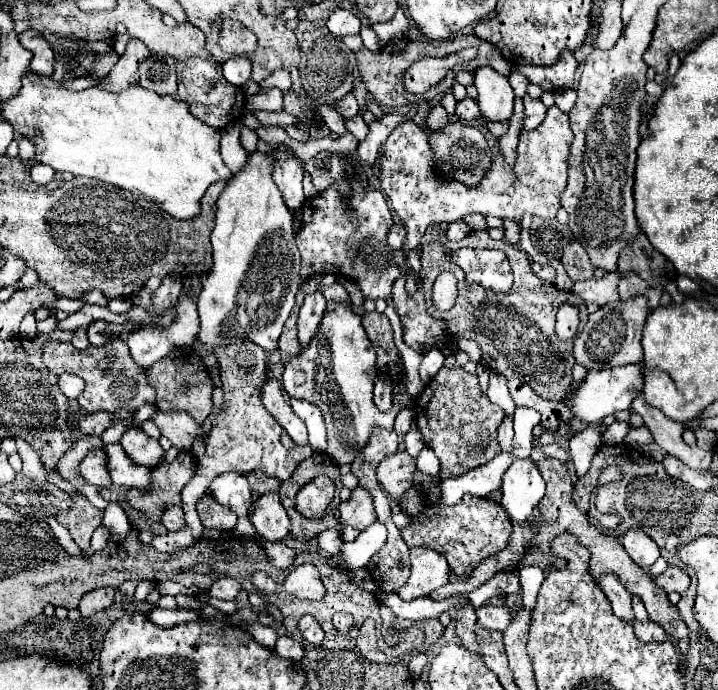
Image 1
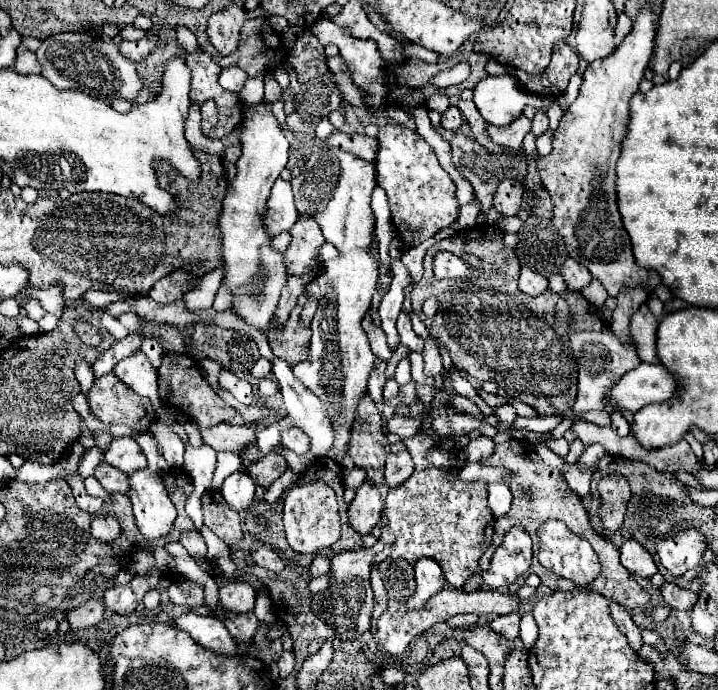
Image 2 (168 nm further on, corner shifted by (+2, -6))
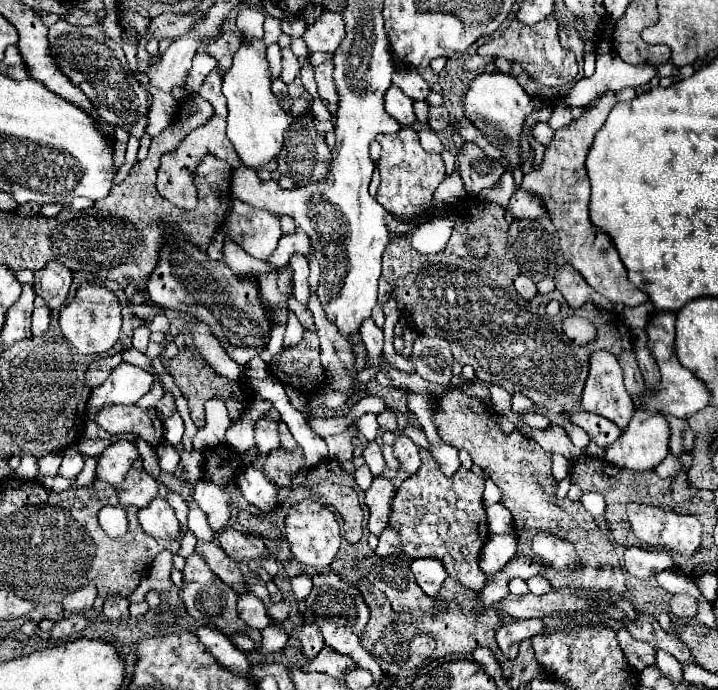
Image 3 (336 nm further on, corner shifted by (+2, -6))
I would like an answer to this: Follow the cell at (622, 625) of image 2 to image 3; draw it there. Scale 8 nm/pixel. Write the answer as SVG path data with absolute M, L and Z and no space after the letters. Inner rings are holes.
M620 628L616 638L618 638L618 642L626 654L626 660L630 660L630 666L634 666L634 670L640 672L644 666L654 664L654 654L656 654L654 646L650 646L648 642L634 640L626 628Z

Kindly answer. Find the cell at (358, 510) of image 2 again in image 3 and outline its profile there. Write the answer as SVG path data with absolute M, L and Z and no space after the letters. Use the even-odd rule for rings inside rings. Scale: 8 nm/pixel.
M378 476L372 480L372 486L364 492L364 502L370 510L368 518L368 530L374 536L380 536L382 530L388 526L388 514L390 514L390 498L394 498L392 482L384 476Z

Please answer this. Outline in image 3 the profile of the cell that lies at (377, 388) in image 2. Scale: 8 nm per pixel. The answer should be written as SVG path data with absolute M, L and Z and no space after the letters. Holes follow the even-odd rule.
M372 318L364 320L364 324L360 326L360 338L364 340L366 350L368 350L366 358L368 358L368 360L380 358L382 346L384 346L384 334L382 334L382 330L372 322Z

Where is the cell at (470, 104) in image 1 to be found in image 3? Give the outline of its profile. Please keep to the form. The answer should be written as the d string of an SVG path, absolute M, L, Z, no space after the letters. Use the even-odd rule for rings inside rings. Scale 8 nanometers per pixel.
M438 106L438 108L430 108L428 110L428 122L430 122L430 128L434 132L440 132L440 130L448 130L452 126L450 122L450 114L448 114L448 108L446 106Z

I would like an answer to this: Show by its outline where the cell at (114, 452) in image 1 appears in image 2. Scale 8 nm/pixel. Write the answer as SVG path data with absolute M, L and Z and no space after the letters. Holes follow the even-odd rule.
M148 468L132 472L128 478L132 486L128 496L132 500L132 510L140 534L148 540L170 534L176 518L176 508L168 498L162 478Z

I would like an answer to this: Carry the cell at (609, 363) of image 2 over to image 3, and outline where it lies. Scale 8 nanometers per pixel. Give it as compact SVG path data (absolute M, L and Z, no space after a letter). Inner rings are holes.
M608 350L590 352L590 370L588 370L580 410L610 418L620 428L624 428L630 422L630 418L634 414L634 404L630 400L630 394L624 388L624 372L622 372L622 368L620 368L620 364L618 364L618 360L614 358L612 352L608 352Z

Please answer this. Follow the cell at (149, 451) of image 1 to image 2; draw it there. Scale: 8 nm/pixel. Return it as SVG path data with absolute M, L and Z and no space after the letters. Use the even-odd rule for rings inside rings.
M126 436L126 438L112 440L112 444L104 456L104 462L110 462L110 466L122 470L124 474L132 474L146 466L146 456L140 450L140 446L136 444L136 440Z

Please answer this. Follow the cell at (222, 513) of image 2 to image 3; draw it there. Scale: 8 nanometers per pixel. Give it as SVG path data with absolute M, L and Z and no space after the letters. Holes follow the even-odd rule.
M232 528L218 532L218 544L232 560L254 560L264 554L264 542L260 538Z

